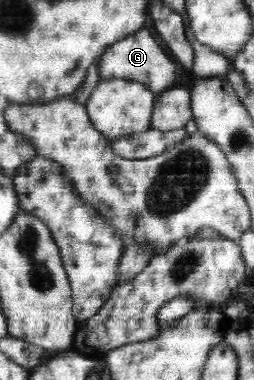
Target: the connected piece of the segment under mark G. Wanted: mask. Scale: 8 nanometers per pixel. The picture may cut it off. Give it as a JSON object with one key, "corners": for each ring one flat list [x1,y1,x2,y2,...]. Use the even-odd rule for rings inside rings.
{"corners":[[141,28,112,43,102,53,99,61,99,79,127,78,127,80,137,80,143,82,151,89,151,92,158,95,173,86,171,83,175,79,175,63,167,49,159,46,153,33]]}

